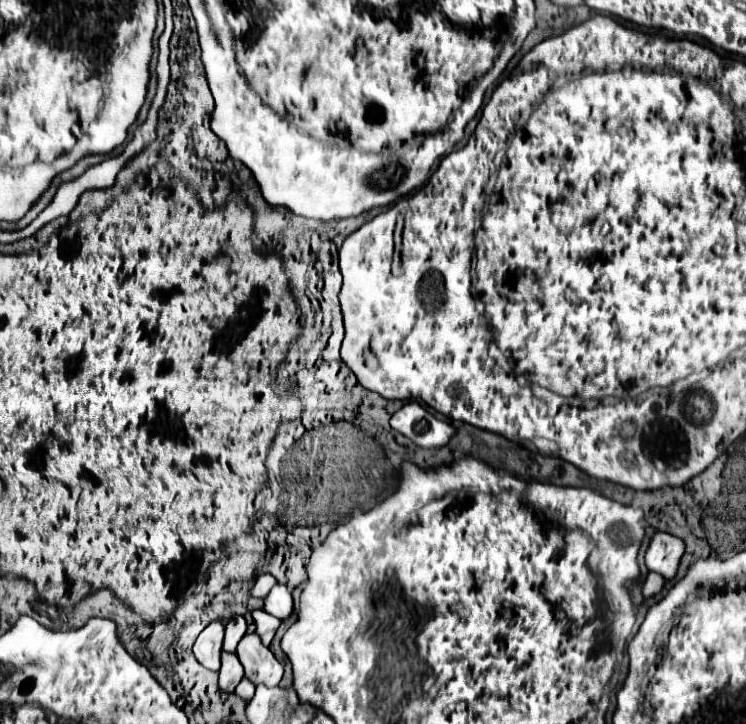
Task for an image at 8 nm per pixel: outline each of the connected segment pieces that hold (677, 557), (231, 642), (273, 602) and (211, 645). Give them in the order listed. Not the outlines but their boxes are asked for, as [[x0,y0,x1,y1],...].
[[646,533,684,579],[224,617,246,653],[264,585,292,619],[194,621,224,671]]

